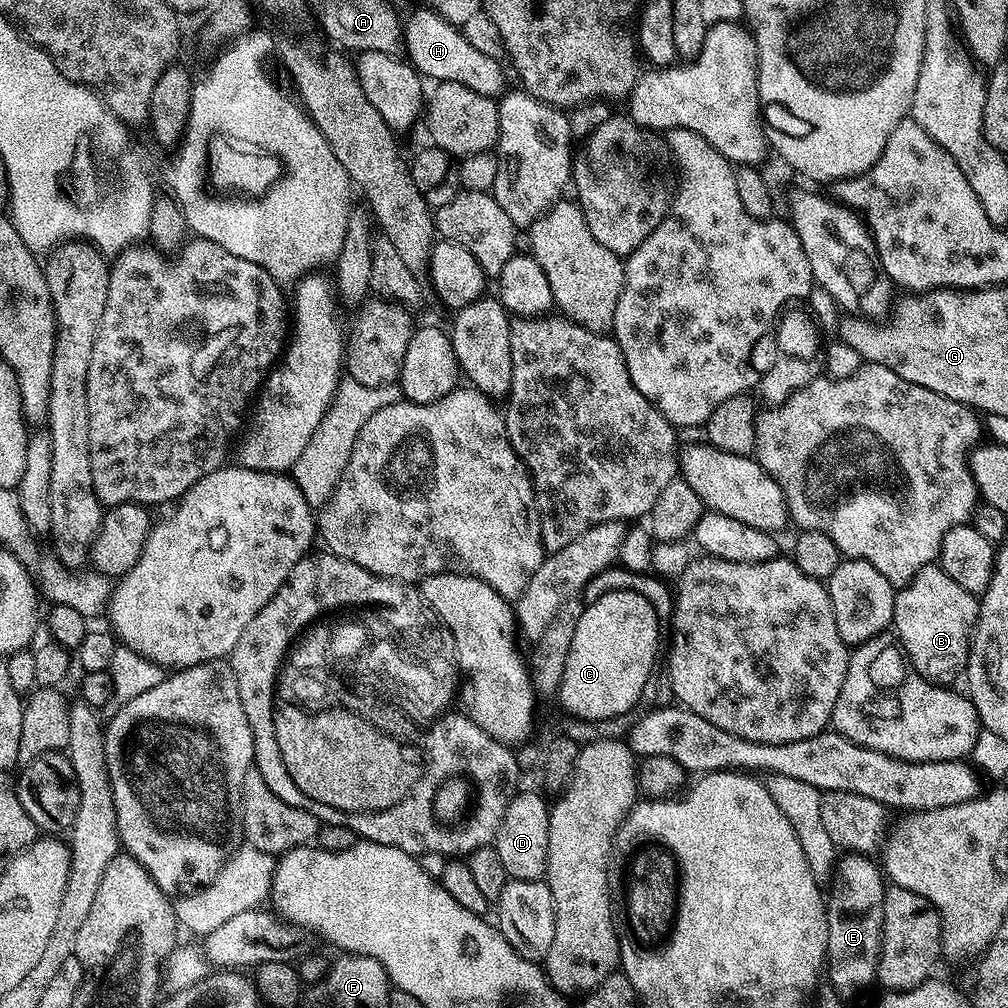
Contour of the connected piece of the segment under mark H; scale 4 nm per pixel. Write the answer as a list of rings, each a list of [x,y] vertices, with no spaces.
[[[423,6],[409,20],[402,32],[402,48],[413,68],[421,77],[432,82],[458,82],[462,86],[470,86],[483,96],[499,97],[505,91],[504,72],[500,60],[481,54],[466,42],[463,31],[455,24],[449,24],[431,8]]]

